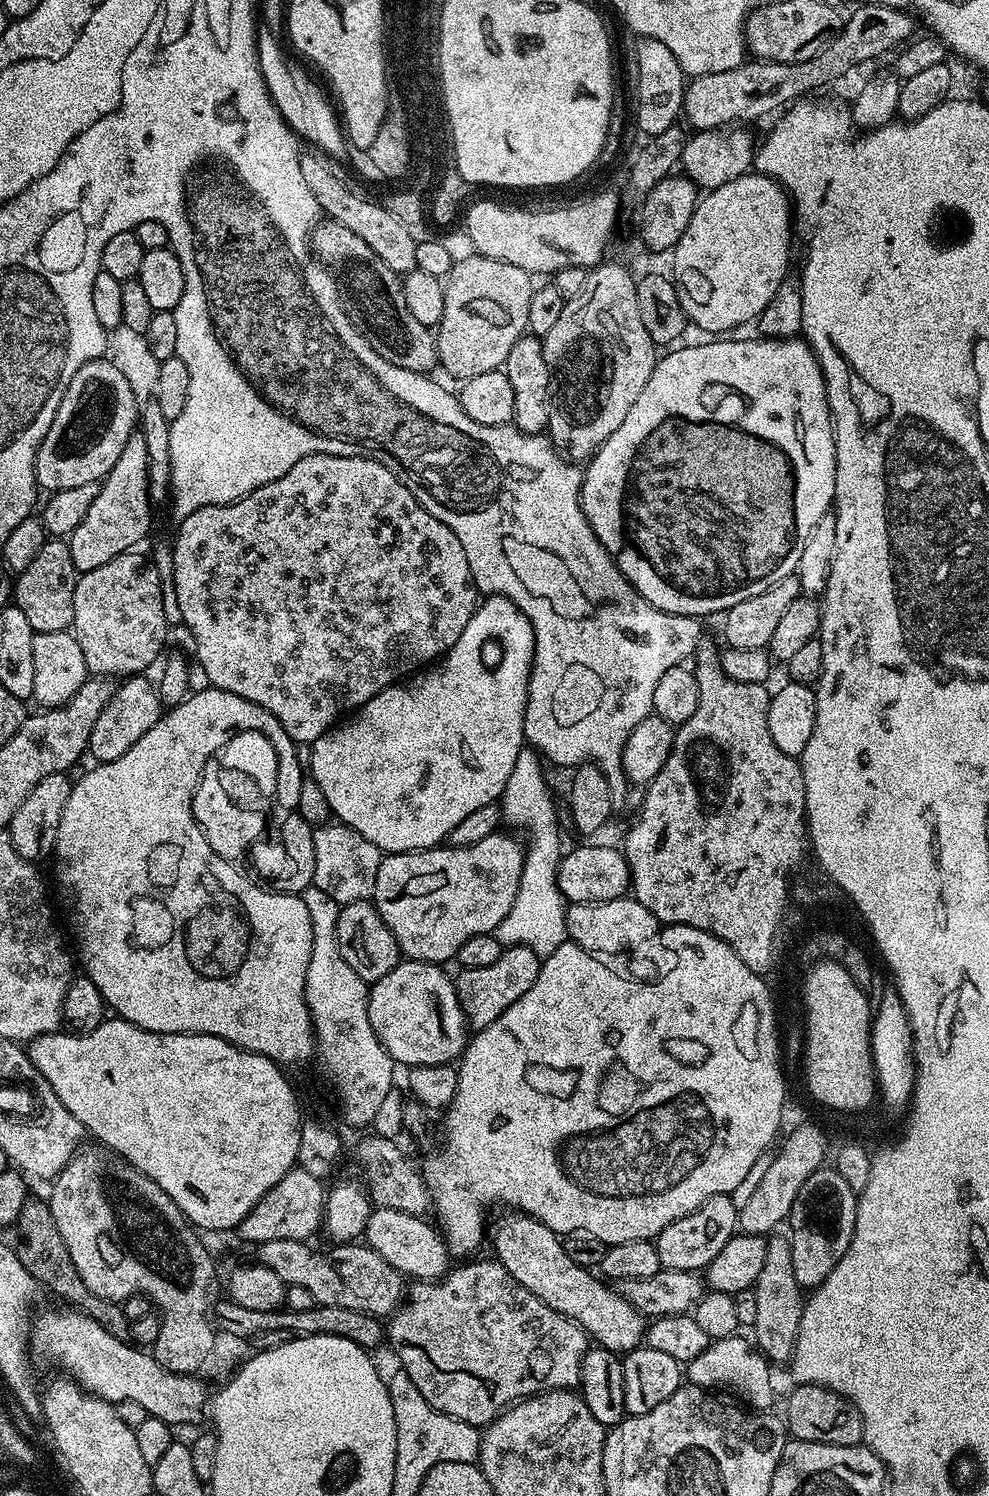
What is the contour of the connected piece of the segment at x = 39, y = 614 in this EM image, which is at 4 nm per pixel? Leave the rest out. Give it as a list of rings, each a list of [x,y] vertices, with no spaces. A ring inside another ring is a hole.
[[[50,538],[38,550],[38,558],[26,566],[26,570],[19,573],[14,580],[14,604],[15,607],[26,614],[26,622],[30,622],[33,633],[37,632],[67,632],[71,629],[74,618],[74,586],[78,579],[78,573],[74,566],[74,558],[70,558],[68,541],[64,538]]]

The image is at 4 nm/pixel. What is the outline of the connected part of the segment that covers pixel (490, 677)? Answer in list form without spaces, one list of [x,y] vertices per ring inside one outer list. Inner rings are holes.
[[[484,596],[477,603],[470,622],[466,622],[466,630],[462,630],[458,642],[454,642],[454,646],[439,663],[405,679],[403,682],[397,682],[388,688],[383,688],[374,698],[367,700],[363,707],[357,709],[348,718],[350,719],[348,722],[343,721],[340,725],[329,729],[326,734],[318,737],[310,746],[311,772],[309,773],[311,779],[322,790],[329,811],[348,828],[362,834],[370,842],[374,842],[374,846],[378,846],[381,853],[384,854],[418,852],[422,848],[435,848],[443,845],[447,841],[450,830],[454,830],[454,826],[458,826],[458,822],[465,820],[473,810],[478,810],[481,806],[497,803],[504,795],[506,782],[510,782],[510,774],[514,770],[514,762],[518,762],[518,754],[526,746],[524,711],[528,705],[528,679],[532,673],[533,658],[534,630],[526,618],[526,614],[522,614],[522,610],[518,610],[518,606],[514,606],[514,602],[510,602],[510,598]],[[492,641],[495,641],[500,647],[500,661],[489,666],[482,662],[480,655],[482,648]]]

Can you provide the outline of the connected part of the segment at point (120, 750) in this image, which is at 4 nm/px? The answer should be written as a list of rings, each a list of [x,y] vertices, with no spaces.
[[[147,675],[127,677],[117,687],[116,692],[106,702],[102,714],[98,714],[98,722],[94,722],[94,730],[90,730],[90,742],[88,752],[93,756],[93,761],[105,764],[111,760],[122,758],[146,730],[153,728],[159,722],[162,715],[162,703],[157,692],[157,685]]]

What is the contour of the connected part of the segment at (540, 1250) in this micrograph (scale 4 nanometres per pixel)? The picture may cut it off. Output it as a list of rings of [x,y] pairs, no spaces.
[[[508,1210],[503,1214],[505,1216],[496,1220],[496,1229],[490,1232],[490,1244],[492,1240],[492,1248],[496,1251],[493,1252],[495,1259],[506,1266],[506,1270],[510,1270],[510,1274],[514,1274],[514,1278],[518,1278],[518,1282],[530,1290],[530,1294],[538,1294],[538,1298],[542,1298],[550,1310],[566,1314],[566,1318],[583,1328],[601,1348],[627,1354],[645,1343],[644,1315],[625,1296],[621,1296],[615,1287],[609,1286],[599,1275],[571,1260],[557,1232],[525,1212]]]

